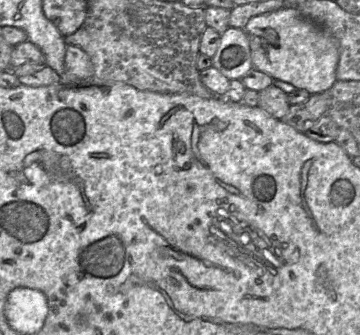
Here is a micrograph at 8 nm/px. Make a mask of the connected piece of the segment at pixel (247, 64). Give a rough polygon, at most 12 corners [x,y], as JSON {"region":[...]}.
{"region":[[228,27],[212,66],[229,80],[253,69],[249,39]]}

